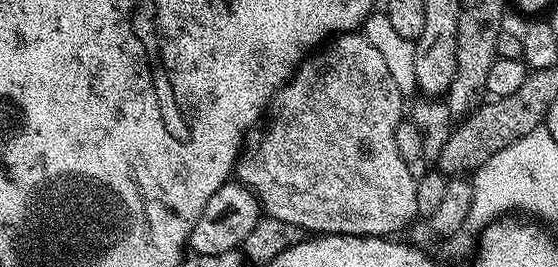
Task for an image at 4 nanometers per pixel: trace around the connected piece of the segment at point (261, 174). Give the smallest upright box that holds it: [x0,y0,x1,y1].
[234,33,417,237]

